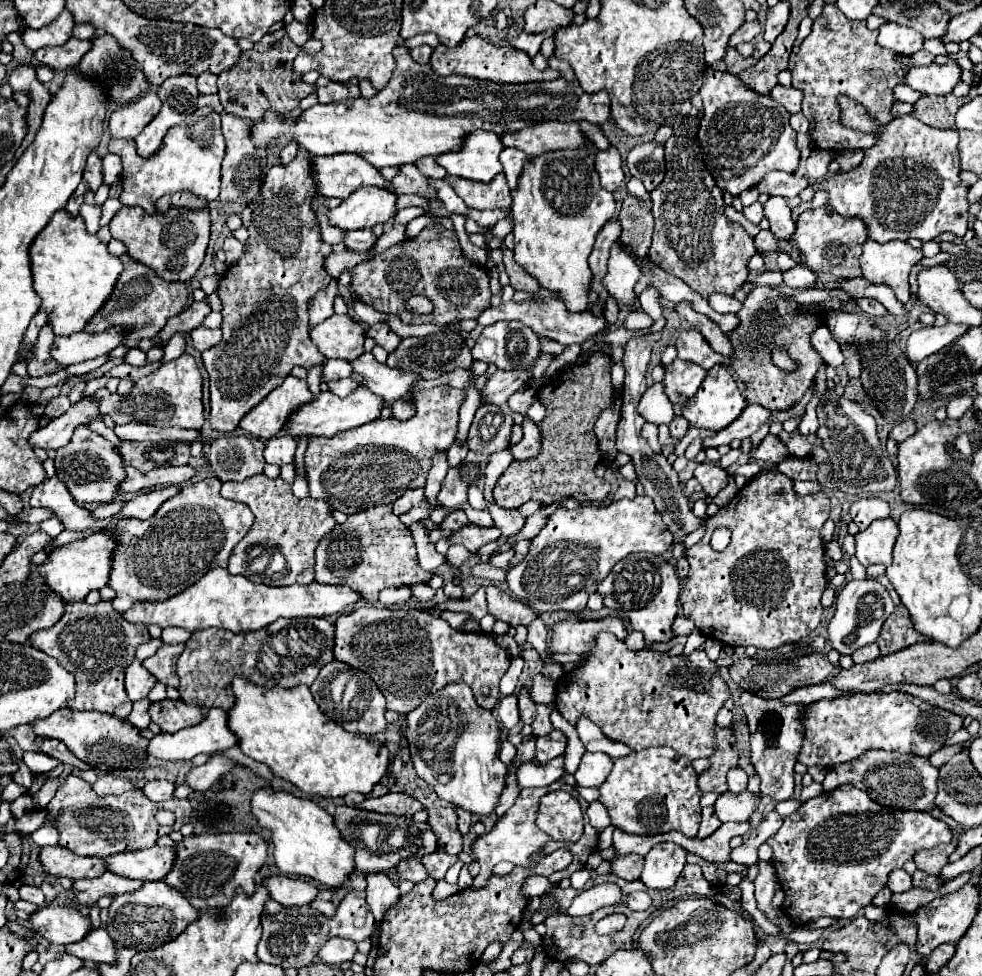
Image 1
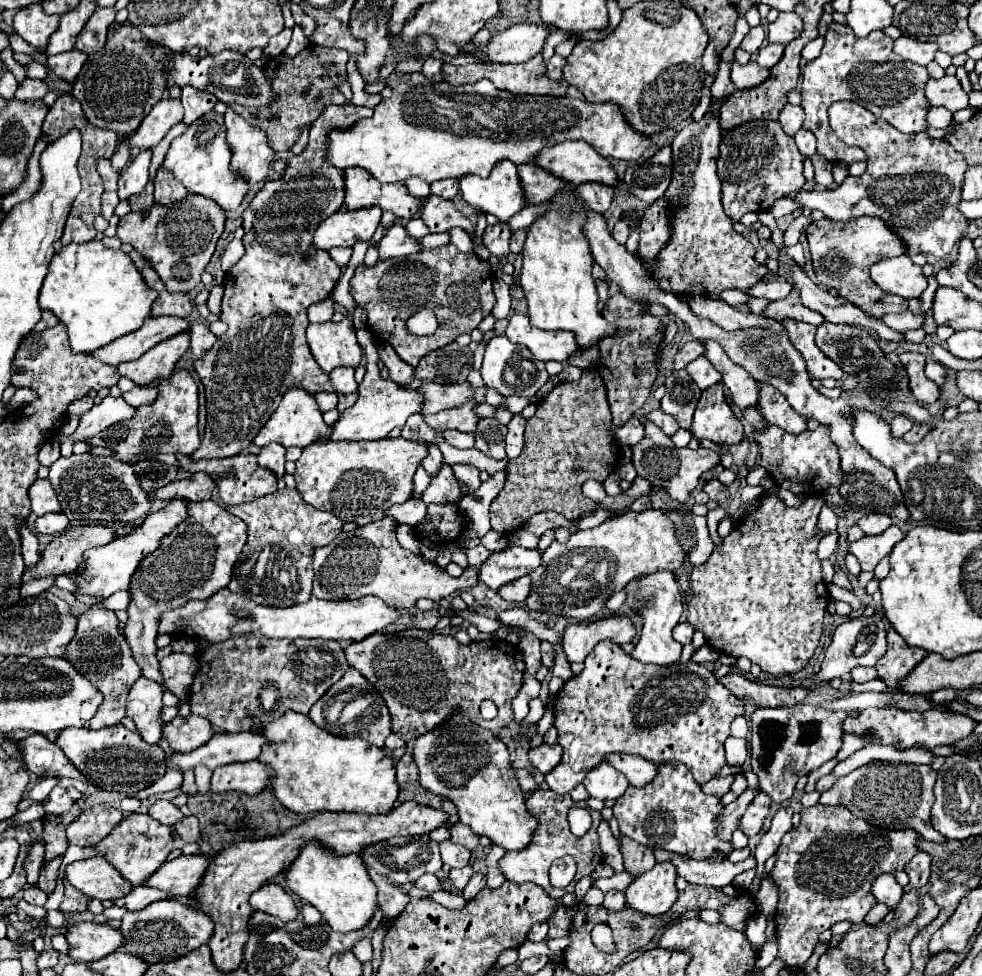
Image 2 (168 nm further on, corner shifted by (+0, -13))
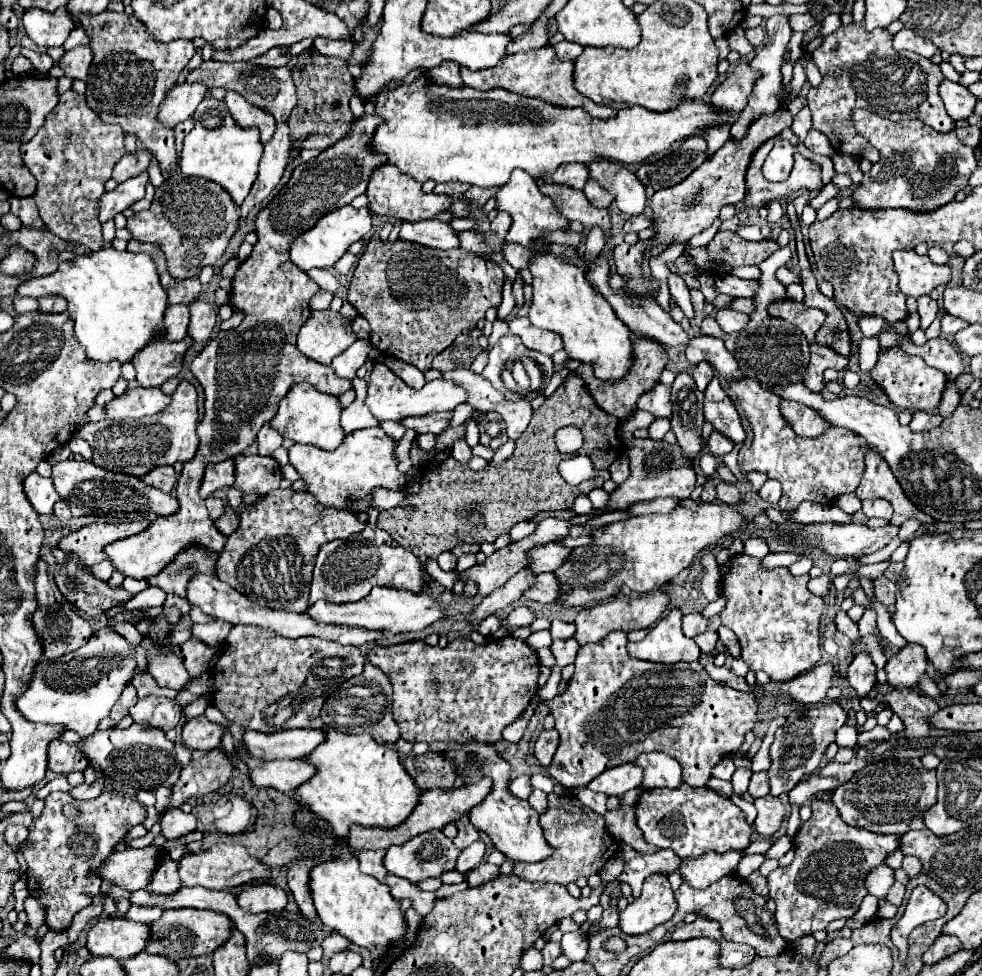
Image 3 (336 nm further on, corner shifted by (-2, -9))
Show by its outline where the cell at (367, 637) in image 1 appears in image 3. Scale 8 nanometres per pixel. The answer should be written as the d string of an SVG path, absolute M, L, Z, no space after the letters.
M460 636L452 640L444 650L438 646L428 646L422 640L396 644L396 646L376 646L370 650L368 660L382 668L388 674L392 684L392 714L400 724L402 738L408 742L484 742L494 744L502 740L502 730L512 724L530 704L530 700L538 694L538 674L540 664L536 652L518 638L490 640L484 646L478 646L470 640L470 636Z

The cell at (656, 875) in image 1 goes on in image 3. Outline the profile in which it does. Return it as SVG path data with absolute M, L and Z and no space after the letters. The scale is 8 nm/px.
M652 874L644 880L640 898L630 902L620 912L620 930L628 936L638 936L668 922L676 912L674 892L666 874Z

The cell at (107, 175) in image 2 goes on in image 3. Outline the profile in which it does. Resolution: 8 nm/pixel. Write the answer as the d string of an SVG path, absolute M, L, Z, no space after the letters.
M138 148L136 152L122 156L122 160L114 166L112 178L116 182L124 182L128 178L134 178L134 176L146 172L148 166L150 166L150 162L152 162L152 154L148 154L146 148Z

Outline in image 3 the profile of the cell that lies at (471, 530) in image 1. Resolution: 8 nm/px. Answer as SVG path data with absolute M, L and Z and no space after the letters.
M546 544L546 546L536 546L530 550L530 564L528 568L534 570L536 574L540 572L554 572L564 564L564 558L568 558L572 550L562 546L562 544Z

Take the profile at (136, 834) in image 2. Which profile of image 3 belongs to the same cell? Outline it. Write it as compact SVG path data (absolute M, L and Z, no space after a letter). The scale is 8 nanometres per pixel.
M168 856L164 858L164 862L160 862L148 890L154 894L174 894L180 888L182 888L182 882L178 876L178 864Z

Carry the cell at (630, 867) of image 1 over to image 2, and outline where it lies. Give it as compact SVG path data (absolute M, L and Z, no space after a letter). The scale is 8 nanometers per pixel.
M622 836L620 850L624 854L624 872L632 874L634 878L638 878L644 872L654 868L654 850L652 848L642 846L642 844Z

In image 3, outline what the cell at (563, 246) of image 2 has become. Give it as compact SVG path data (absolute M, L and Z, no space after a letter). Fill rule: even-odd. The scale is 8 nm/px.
M554 244L554 246L550 246L550 250L552 250L552 254L536 254L530 264L530 272L534 276L534 282L532 282L534 302L530 306L532 324L540 330L552 330L552 332L560 334L568 358L590 364L594 368L596 378L600 378L600 380L624 378L624 374L628 374L628 370L630 370L630 364L634 362L634 350L632 350L628 326L624 326L624 322L620 322L620 318L614 314L612 306L600 294L594 292L590 282L586 280L584 262L576 256L576 250L572 250L570 246L564 246L564 244ZM560 254L570 256L572 262L564 262L560 258Z

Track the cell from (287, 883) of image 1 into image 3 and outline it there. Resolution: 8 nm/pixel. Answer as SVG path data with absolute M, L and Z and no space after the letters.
M260 884L260 886L250 886L242 890L236 896L236 902L240 908L246 912L272 912L272 910L284 910L286 908L286 892L278 886L272 884Z

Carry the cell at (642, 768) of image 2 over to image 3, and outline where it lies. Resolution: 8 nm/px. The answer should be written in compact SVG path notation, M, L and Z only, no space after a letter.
M640 754L636 764L644 770L642 786L652 788L678 788L682 784L680 764L668 754Z

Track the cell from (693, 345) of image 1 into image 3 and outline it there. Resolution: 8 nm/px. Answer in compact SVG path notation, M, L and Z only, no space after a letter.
M700 362L696 368L694 368L694 380L696 380L696 386L704 392L706 386L710 384L710 380L714 378L714 370L708 362Z

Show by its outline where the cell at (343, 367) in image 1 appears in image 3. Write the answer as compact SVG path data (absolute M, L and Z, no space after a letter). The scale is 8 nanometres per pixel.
M356 340L352 346L348 346L348 350L344 350L344 354L338 354L332 360L332 368L338 376L342 378L354 378L356 370L368 360L368 352L370 352L370 342L368 340Z

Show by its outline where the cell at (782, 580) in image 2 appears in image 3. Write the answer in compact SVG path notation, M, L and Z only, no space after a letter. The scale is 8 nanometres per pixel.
M746 554L730 558L730 572L722 580L722 592L728 598L728 604L720 614L722 624L736 632L740 646L742 646L742 660L750 666L750 670L754 670L754 672L764 670L774 682L792 680L792 678L804 674L806 670L810 670L812 666L816 666L820 660L818 622L820 622L820 616L826 606L824 606L822 598L814 596L806 588L808 580L810 580L808 574L792 576L788 572L788 568L764 570L760 560L746 556Z

